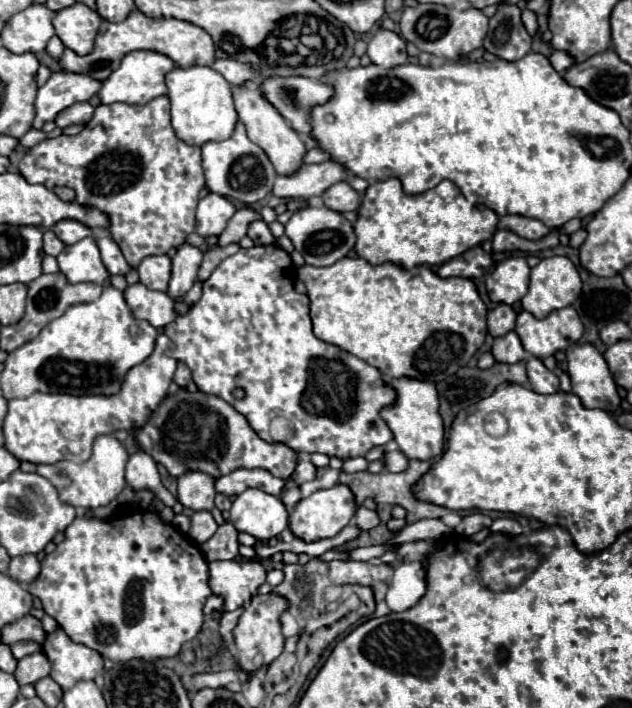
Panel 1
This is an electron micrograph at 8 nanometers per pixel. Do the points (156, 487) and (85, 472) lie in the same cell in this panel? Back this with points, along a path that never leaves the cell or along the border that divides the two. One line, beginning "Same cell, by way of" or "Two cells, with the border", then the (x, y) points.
Two cells, with the border (127, 486), (127, 481), (125, 481), (125, 471), (126, 462), (128, 461), (128, 458), (130, 456)

